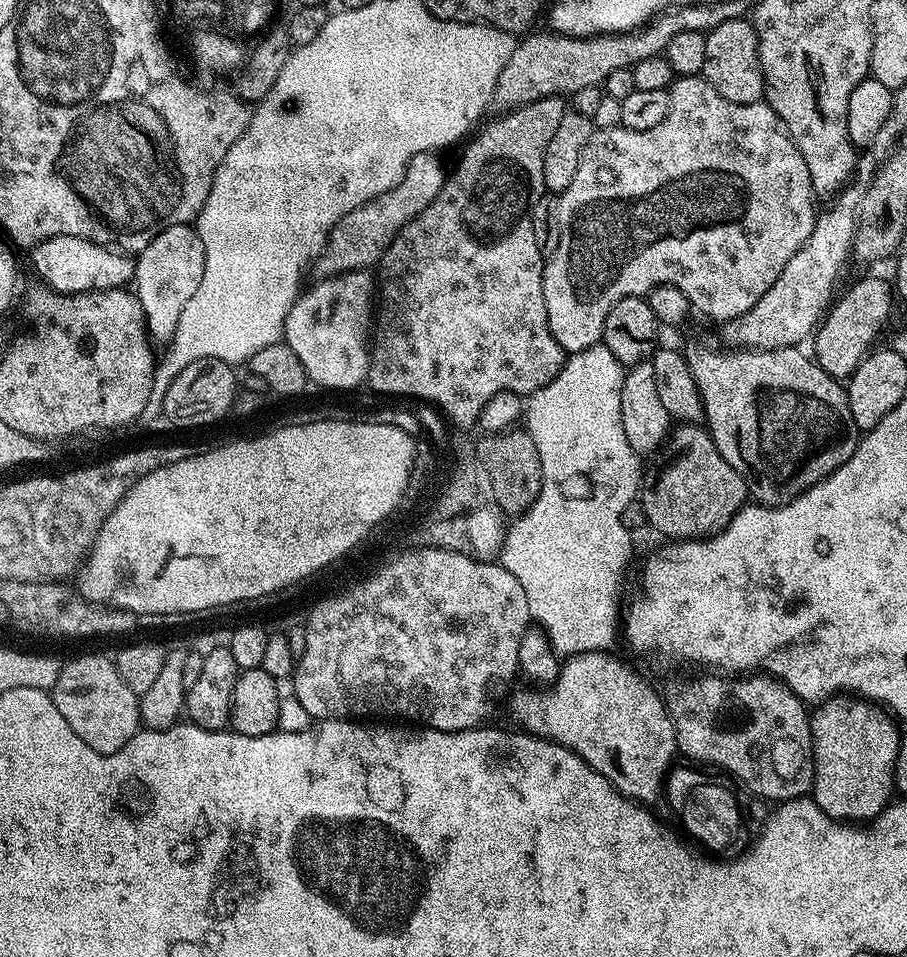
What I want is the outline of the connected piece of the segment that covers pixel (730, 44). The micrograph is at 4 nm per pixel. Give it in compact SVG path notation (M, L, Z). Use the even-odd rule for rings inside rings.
M741 18L722 22L711 28L705 35L706 58L702 75L726 102L739 104L759 104L764 100L764 75L762 62L758 56L758 34L751 19Z

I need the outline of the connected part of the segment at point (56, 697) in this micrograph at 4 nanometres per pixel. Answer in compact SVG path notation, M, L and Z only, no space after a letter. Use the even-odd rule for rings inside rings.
M80 656L77 660L65 663L60 669L56 684L50 689L58 714L70 722L70 730L86 742L98 754L114 754L130 742L141 731L140 701L138 694L122 682L115 659L104 656Z

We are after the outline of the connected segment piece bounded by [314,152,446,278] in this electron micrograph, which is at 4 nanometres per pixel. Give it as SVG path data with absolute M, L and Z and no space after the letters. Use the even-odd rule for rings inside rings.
M435 152L418 154L408 164L408 170L398 186L386 190L386 194L378 194L378 198L358 206L358 210L350 210L346 218L338 221L328 235L322 254L314 261L317 277L341 276L344 272L358 272L379 265L384 251L388 249L390 242L394 242L396 235L414 217L422 214L422 210L426 210L426 206L430 206L434 198L438 198L446 179L446 167L444 168L440 158Z

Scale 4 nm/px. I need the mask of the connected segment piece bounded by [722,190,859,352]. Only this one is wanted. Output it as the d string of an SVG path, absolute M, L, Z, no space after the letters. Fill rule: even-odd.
M841 191L826 210L821 209L817 213L810 238L786 262L785 269L770 290L758 298L758 302L754 302L746 314L723 321L725 345L736 350L761 352L797 347L804 338L811 337L833 301L838 276L843 274L853 255L859 197L856 192L848 191Z

